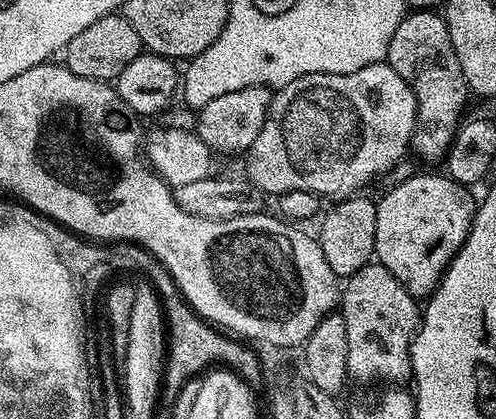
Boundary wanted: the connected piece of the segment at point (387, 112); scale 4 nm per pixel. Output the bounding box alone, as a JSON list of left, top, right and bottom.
[250,61,416,200]

